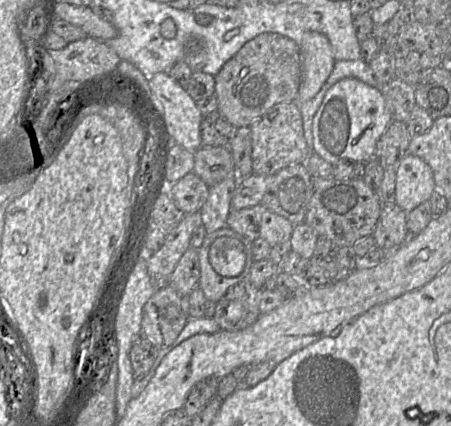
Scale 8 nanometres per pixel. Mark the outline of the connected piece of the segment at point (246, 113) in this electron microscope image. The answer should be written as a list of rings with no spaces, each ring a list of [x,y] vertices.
[[[279,33],[259,34],[246,42],[215,75],[218,111],[235,128],[250,127],[274,105],[296,101],[300,83],[300,45]]]

